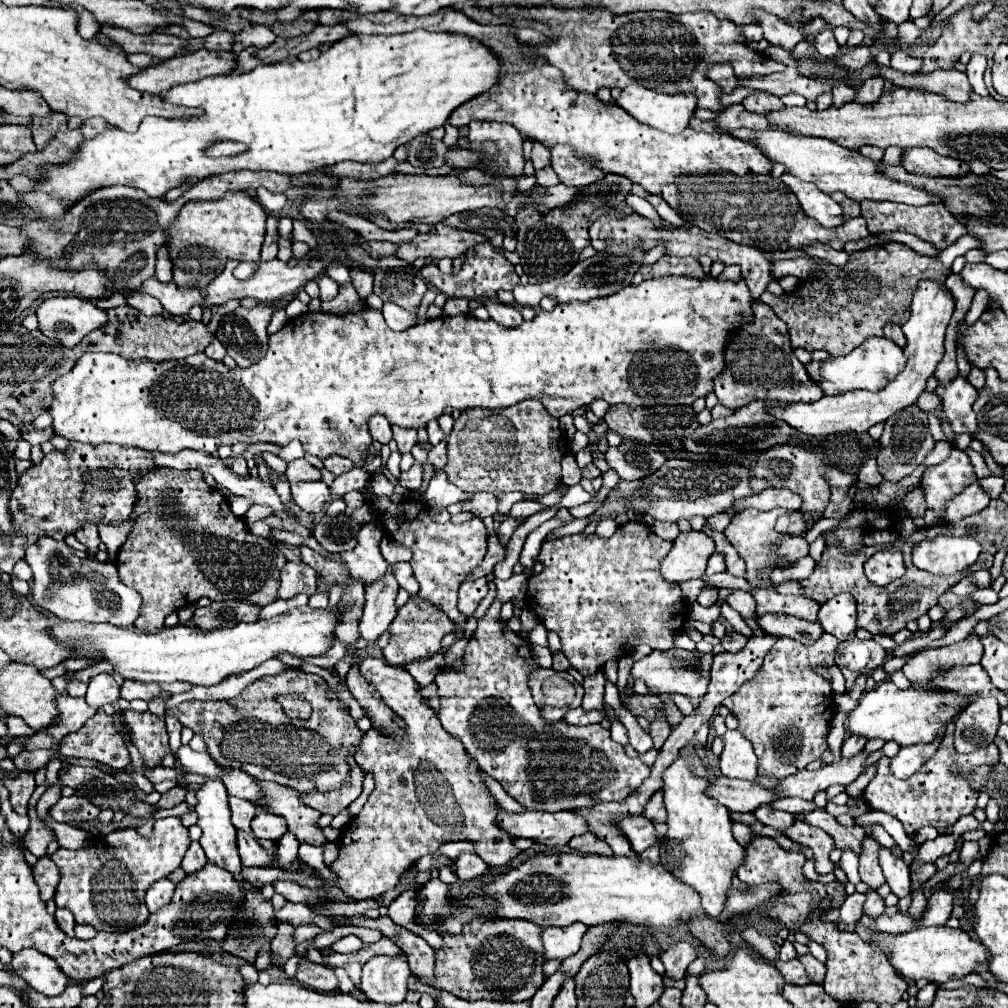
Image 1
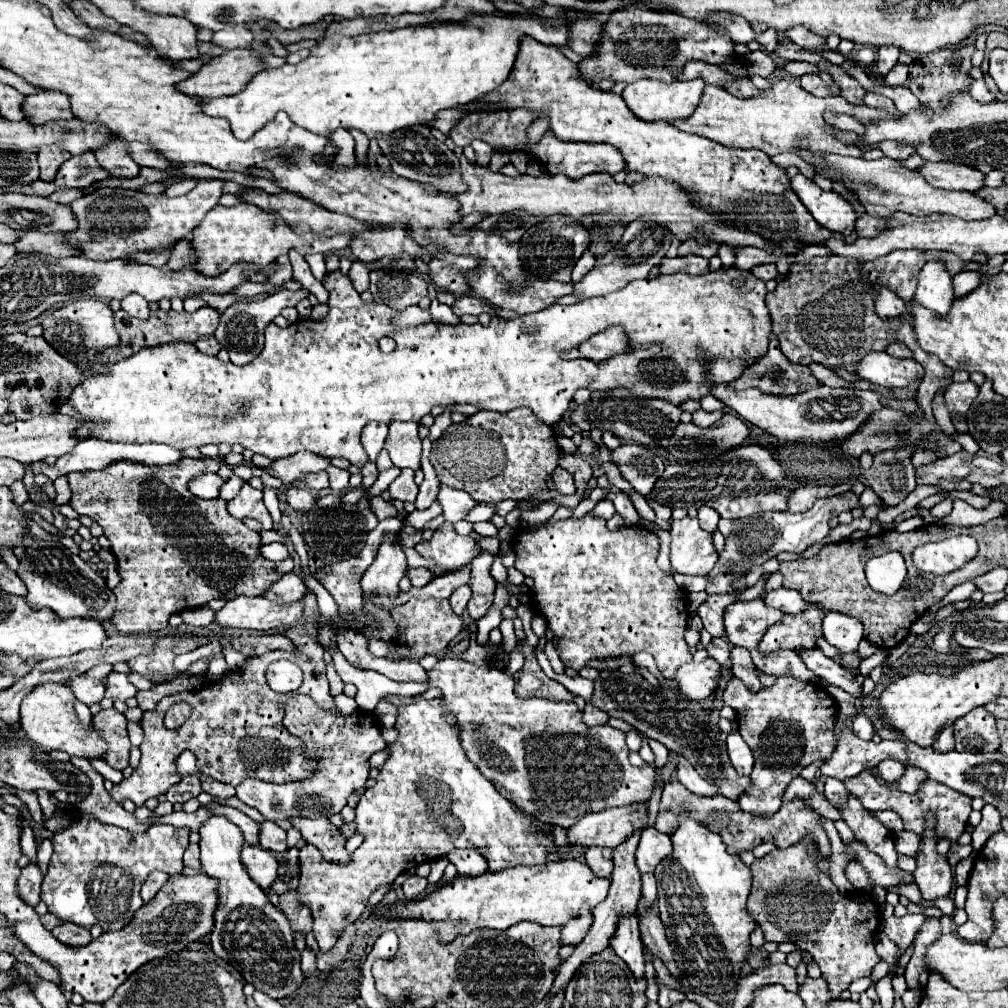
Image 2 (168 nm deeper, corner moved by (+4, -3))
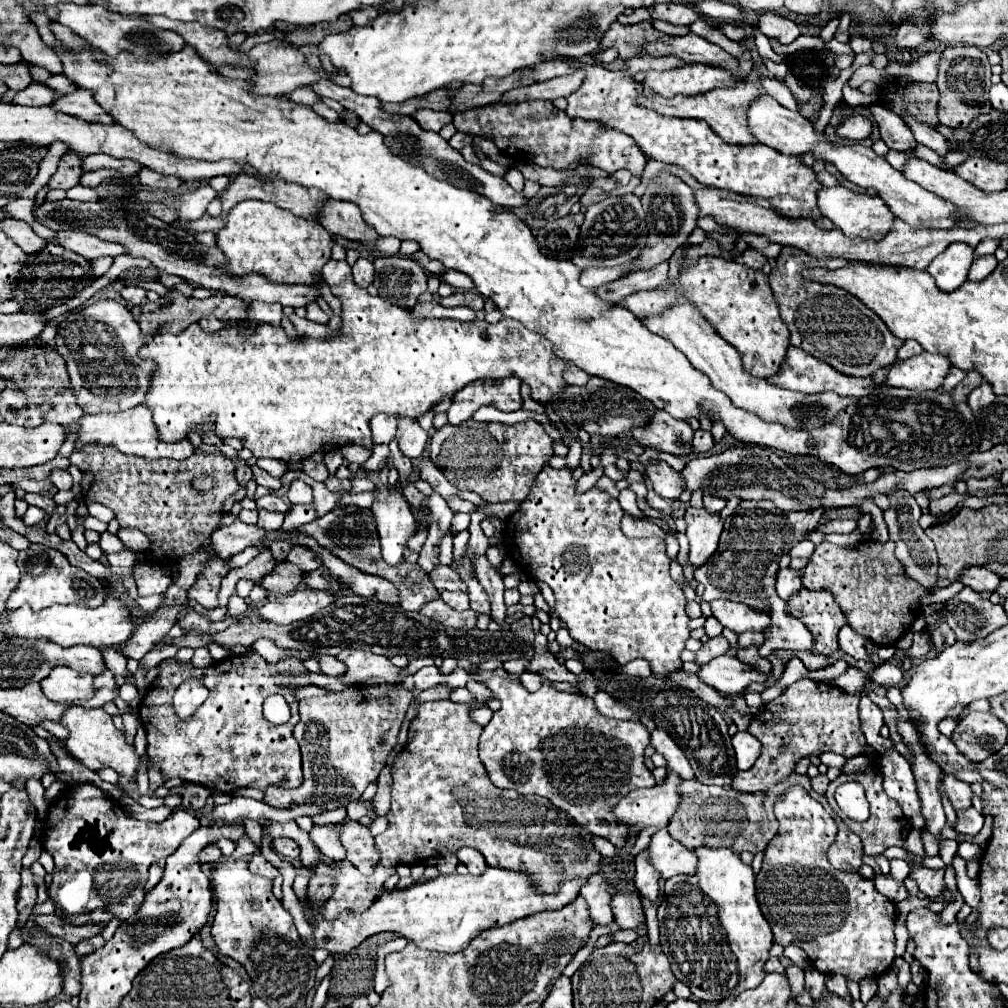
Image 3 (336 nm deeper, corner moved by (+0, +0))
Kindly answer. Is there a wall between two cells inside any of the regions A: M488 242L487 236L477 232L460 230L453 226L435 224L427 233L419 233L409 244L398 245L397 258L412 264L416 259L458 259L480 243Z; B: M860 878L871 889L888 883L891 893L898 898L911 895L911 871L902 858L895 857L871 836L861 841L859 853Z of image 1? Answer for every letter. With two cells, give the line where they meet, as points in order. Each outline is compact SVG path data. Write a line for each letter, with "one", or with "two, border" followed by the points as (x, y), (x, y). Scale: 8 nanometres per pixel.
A: one
B: two, border (883, 848), (878, 853), (878, 861), (885, 882)

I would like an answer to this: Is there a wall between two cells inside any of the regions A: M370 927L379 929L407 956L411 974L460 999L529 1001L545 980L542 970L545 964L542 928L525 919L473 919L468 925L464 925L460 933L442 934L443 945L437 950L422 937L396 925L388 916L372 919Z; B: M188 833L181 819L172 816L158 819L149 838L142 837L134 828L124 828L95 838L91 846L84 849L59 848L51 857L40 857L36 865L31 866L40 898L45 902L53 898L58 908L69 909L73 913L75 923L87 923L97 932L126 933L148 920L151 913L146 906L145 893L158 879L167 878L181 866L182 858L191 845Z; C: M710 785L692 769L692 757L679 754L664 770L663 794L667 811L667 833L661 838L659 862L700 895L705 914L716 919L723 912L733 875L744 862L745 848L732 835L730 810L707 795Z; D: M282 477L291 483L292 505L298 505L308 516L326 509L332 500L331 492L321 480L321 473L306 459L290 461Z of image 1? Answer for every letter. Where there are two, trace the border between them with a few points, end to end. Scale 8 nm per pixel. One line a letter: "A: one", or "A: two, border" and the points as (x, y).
A: two, border (435, 950), (433, 967), (432, 984)
B: two, border (51, 857), (59, 869), (60, 875), (53, 897)
C: one
D: two, border (320, 480), (305, 480), (291, 484)

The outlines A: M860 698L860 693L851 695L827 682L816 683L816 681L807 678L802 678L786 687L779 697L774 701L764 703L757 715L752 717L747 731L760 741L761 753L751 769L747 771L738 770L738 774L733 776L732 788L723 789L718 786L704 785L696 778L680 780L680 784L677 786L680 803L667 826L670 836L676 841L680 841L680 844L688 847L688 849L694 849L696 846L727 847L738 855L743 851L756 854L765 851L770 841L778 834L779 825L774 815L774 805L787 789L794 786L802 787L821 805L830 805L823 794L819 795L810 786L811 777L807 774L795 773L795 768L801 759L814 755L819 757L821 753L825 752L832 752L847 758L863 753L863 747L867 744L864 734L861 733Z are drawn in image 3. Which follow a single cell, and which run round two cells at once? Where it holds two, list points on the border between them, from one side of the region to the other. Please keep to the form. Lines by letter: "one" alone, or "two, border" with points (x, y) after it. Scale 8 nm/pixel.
A: two, border (794, 773), (765, 792), (744, 792), (732, 788)

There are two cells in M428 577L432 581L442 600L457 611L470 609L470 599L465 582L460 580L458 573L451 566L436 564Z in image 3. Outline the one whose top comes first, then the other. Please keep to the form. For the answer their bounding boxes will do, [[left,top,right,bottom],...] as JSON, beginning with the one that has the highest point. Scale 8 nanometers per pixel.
[[427,564,467,592],[439,590,470,611]]

